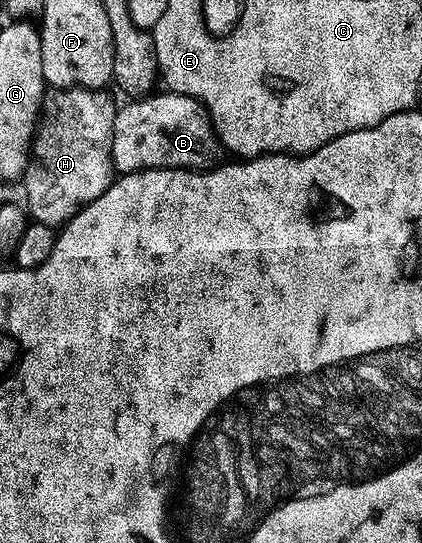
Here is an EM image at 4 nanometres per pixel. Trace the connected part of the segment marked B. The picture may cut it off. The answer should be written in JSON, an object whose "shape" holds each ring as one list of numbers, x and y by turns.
{"shape":[[168,90,162,93,162,96,150,94,144,98,133,98,125,102,129,104,122,103,118,107,111,142,113,167,118,173,143,172,147,168,208,170,218,163,217,155,222,155,223,149,205,106,198,104,193,96,180,96,177,92]]}

